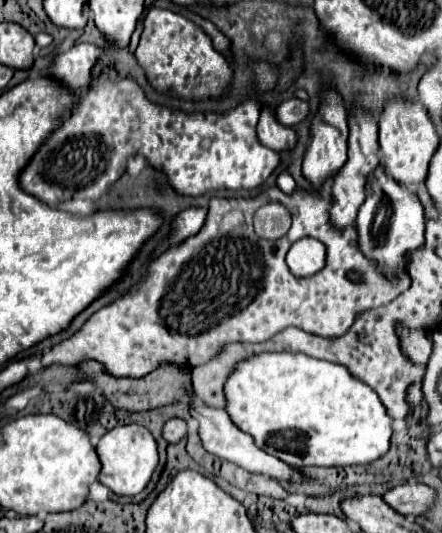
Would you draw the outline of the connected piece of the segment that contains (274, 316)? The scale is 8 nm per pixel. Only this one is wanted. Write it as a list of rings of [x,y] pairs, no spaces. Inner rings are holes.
[[[275,185],[275,187],[265,189],[257,197],[247,197],[247,199],[211,197],[205,227],[197,235],[185,239],[185,243],[171,247],[157,261],[153,261],[147,275],[137,285],[133,285],[129,293],[121,295],[111,305],[93,313],[73,337],[61,341],[49,353],[45,353],[43,365],[51,365],[51,363],[77,365],[79,361],[89,357],[89,359],[101,361],[109,369],[109,373],[115,377],[143,377],[145,373],[149,373],[161,363],[179,363],[187,367],[197,367],[217,357],[217,353],[221,353],[221,349],[227,343],[263,343],[291,325],[301,327],[321,337],[333,337],[333,335],[341,337],[343,333],[351,329],[353,321],[357,319],[357,313],[387,305],[389,301],[393,301],[393,297],[397,297],[397,293],[403,293],[405,289],[409,289],[411,277],[405,273],[401,281],[385,281],[381,273],[373,269],[373,261],[369,261],[369,257],[361,253],[357,229],[353,225],[349,225],[349,229],[337,229],[331,225],[329,205],[333,205],[333,199],[325,197],[315,187],[313,189],[297,187],[291,195],[287,195],[287,193],[281,193],[281,189]],[[269,201],[285,205],[293,217],[293,225],[287,231],[287,235],[283,235],[277,241],[255,237],[253,225],[251,225],[253,211],[257,211],[259,205],[269,203]],[[239,209],[243,211],[245,227],[239,231],[239,225],[233,225],[229,231],[223,233],[221,231],[223,217]],[[301,237],[315,237],[329,247],[327,265],[323,267],[323,271],[311,277],[295,277],[285,263],[287,249]],[[351,269],[363,275],[361,283],[351,283],[347,279],[347,273]]]

